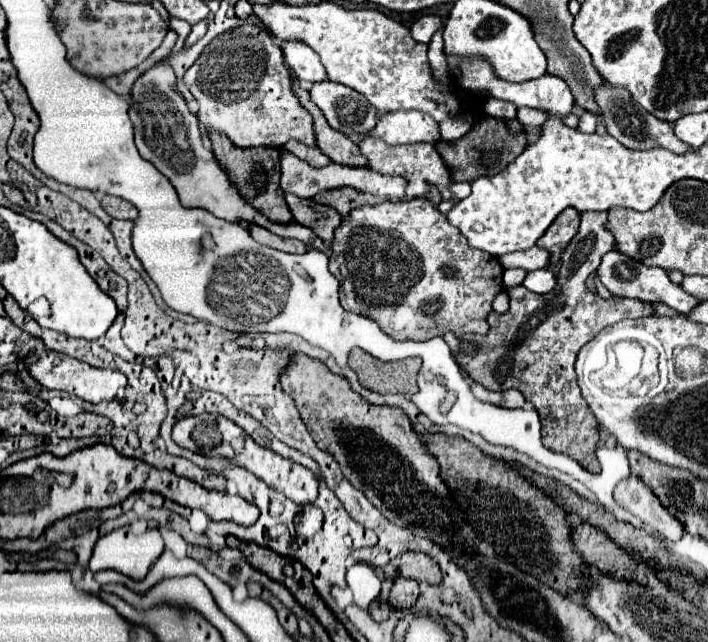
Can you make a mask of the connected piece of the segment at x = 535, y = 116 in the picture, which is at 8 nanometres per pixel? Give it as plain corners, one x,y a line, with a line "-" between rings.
521,107
517,111
517,119
519,123
525,123
525,125
537,126
542,125
547,119
547,113
538,109
527,109
527,107

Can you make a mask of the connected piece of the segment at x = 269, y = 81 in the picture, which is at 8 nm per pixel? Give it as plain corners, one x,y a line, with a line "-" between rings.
245,23
245,25
239,25
237,29
231,29
229,33
221,33
221,37
215,37
201,51
199,59
187,69
183,81
199,103
199,127
203,129
203,133
217,129
225,133
233,145
239,145
239,147
263,145
263,147
279,149
289,139
297,139
305,145
315,145
313,119
301,107
299,99
291,89
291,75
289,75
289,69
285,67
281,47
271,39
267,29
261,25

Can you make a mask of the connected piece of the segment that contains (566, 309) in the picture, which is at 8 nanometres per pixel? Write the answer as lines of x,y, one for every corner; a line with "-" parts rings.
581,213
581,227
561,255
561,273
557,273
555,293
535,295
529,289
513,287
507,293
511,293
511,305
517,311
513,309
509,315
491,313
489,335
445,335
455,361
475,383
487,387
489,391
521,391
541,415
543,445
555,453
573,457
591,473
601,471
595,457
599,425
579,393
573,367
577,351
607,325
627,317
637,319
655,313
651,303
637,299
621,301
617,297
601,299
587,289
585,277
589,277
589,273
599,267
601,257
615,247
613,235
603,227
605,221
607,213

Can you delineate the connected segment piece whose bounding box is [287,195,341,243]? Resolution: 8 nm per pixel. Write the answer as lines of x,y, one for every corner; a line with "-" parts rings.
287,195
287,205
297,223
313,229
313,233
325,243
333,241
333,231
341,225
341,215
335,209
295,195

